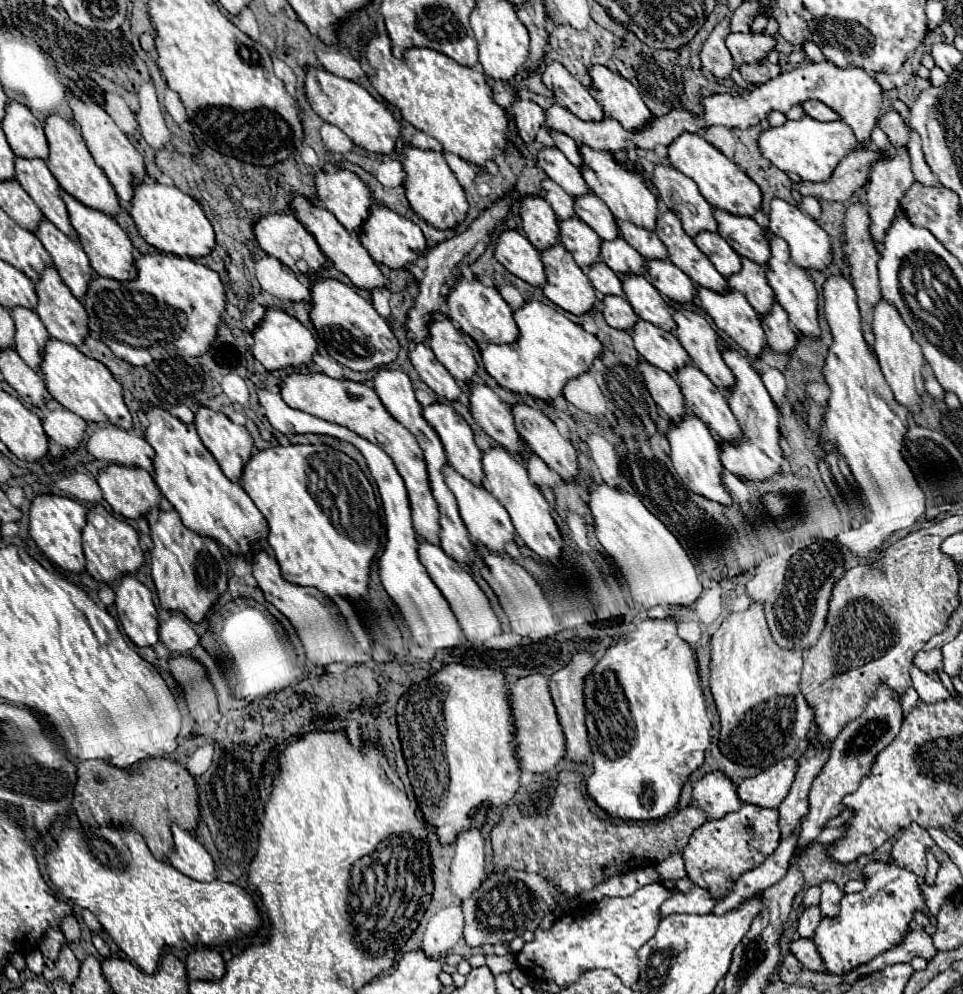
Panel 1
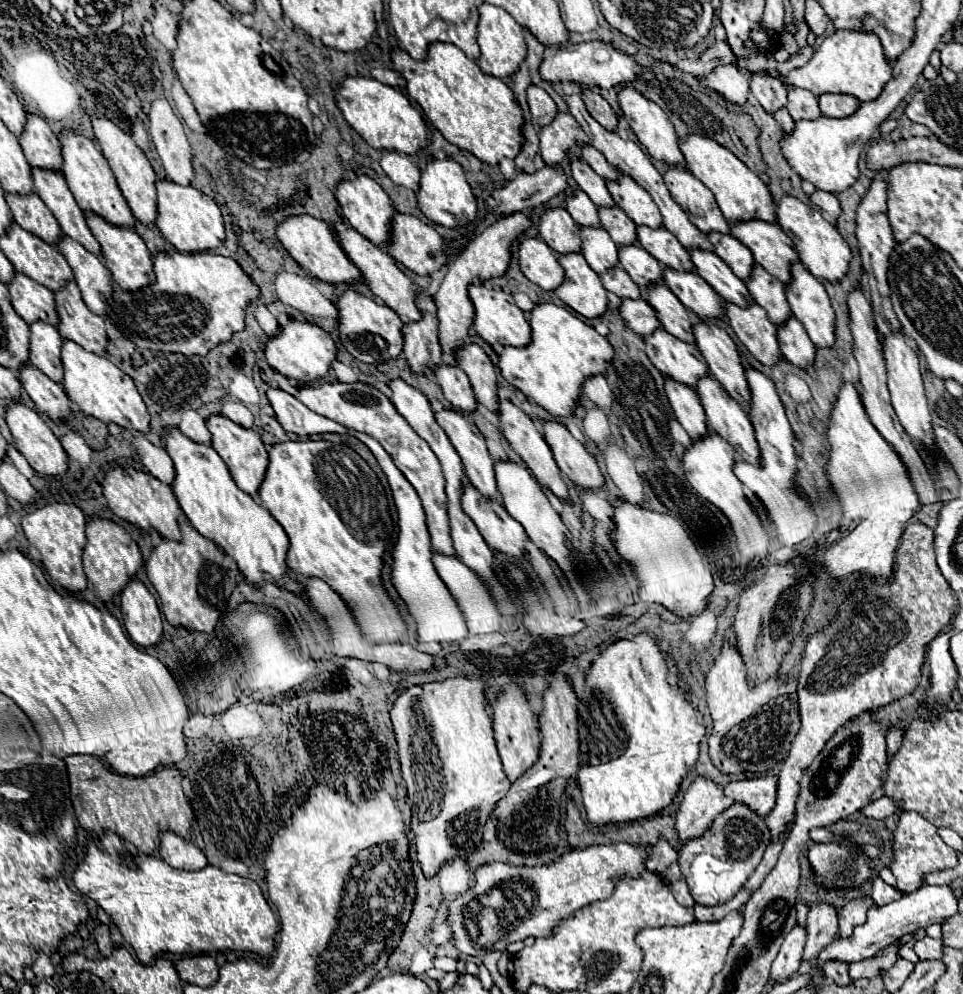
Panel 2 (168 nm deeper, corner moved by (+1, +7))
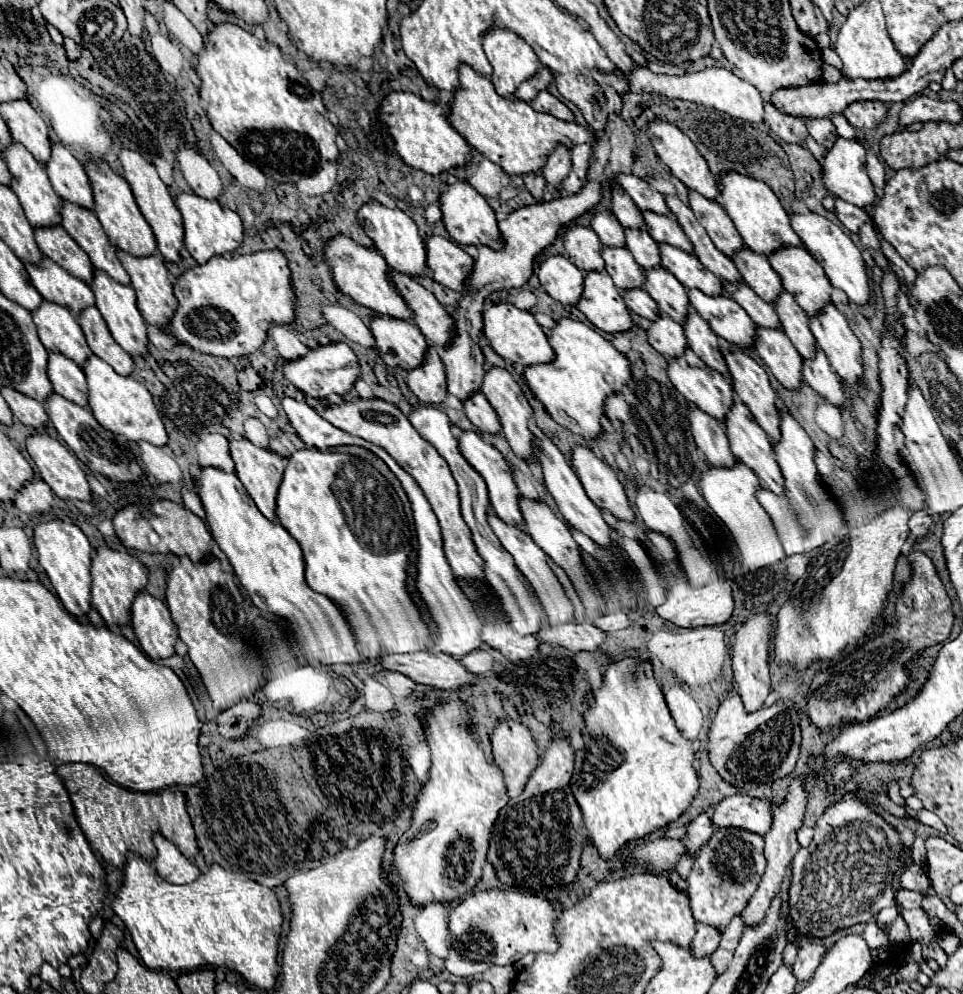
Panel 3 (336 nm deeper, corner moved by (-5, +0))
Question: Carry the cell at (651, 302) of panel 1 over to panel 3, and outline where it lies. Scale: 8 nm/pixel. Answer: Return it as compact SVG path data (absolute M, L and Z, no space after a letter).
M695 309L687 313L687 319L683 323L683 333L687 337L689 349L693 349L693 353L697 353L707 363L707 367L719 371L725 377L729 375L717 345L717 335L709 329L709 325L701 319L701 315Z

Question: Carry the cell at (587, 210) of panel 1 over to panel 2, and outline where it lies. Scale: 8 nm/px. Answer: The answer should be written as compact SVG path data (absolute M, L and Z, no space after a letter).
M619 206L599 208L599 218L615 244L631 246L637 242L637 226Z

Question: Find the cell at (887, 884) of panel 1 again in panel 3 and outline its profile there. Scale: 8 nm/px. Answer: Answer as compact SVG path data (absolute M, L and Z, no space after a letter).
M868 922L865 926L863 937L870 949L880 948L889 944L888 937L875 922Z

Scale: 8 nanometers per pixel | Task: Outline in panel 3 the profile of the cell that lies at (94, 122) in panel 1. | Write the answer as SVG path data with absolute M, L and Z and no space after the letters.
M121 149L119 161L121 161L121 165L123 165L125 181L131 185L131 191L133 191L133 195L135 195L135 201L137 201L137 205L139 205L145 221L147 221L149 227L153 229L153 235L155 235L155 239L157 239L157 249L161 251L161 255L163 255L167 261L179 261L181 249L183 249L183 223L181 223L181 213L177 211L169 189L167 189L165 183L159 179L155 167L153 167L147 159L143 159L139 151Z

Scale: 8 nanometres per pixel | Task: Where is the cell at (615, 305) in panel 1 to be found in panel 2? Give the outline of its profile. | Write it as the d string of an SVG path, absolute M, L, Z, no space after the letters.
M625 298L621 304L621 318L639 336L649 336L657 328L661 328L661 322L655 310L643 298L637 298L637 300Z

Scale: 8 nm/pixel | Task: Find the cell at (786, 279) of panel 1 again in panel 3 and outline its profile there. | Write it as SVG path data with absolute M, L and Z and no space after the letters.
M827 303L817 315L809 317L809 327L835 373L853 385L863 373L859 357L861 343L849 329L847 319L835 309L833 303Z

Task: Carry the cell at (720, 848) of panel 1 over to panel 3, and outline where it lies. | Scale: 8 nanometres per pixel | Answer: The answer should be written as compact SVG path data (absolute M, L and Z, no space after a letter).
M717 829L699 855L693 857L693 869L687 877L687 893L695 921L723 931L727 923L747 907L747 901L757 891L765 865L761 835L749 833L747 829Z

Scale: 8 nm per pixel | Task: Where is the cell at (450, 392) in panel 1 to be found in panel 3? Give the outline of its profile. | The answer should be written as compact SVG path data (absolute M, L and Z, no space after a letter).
M471 393L465 401L463 401L463 409L467 419L483 433L499 433L501 425L497 419L497 413L493 411L493 407L489 405L489 401L485 399L483 393Z

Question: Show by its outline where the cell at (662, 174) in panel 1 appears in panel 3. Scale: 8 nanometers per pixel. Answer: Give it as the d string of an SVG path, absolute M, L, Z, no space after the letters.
M689 189L689 207L693 209L697 221L703 225L703 229L709 233L713 245L721 253L731 257L735 251L739 251L743 247L741 235L737 233L733 221L729 219L725 209L717 201L711 201L711 199L699 195L697 191Z

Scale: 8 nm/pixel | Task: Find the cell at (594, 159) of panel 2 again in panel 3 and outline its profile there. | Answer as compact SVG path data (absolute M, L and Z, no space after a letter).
M619 173L615 177L615 181L623 187L623 191L637 203L639 209L649 209L655 213L663 213L663 215L671 215L671 211L665 205L663 195L647 181L635 177L635 175L627 175L627 173Z

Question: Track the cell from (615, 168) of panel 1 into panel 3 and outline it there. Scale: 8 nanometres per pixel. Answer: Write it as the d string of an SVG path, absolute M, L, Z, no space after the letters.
M641 209L639 211L641 217L643 217L643 223L647 227L647 233L657 241L657 243L669 243L673 247L679 247L683 251L693 251L691 243L687 241L683 229L679 229L679 223L669 217L669 215L659 215L659 213L653 213L649 209Z

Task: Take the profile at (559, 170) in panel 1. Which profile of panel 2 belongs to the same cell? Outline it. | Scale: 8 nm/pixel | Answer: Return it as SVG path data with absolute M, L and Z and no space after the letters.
M577 160L571 164L571 176L575 178L575 182L579 184L579 188L597 204L597 206L615 206L609 190L607 190L607 182L591 168L587 166L587 162Z

